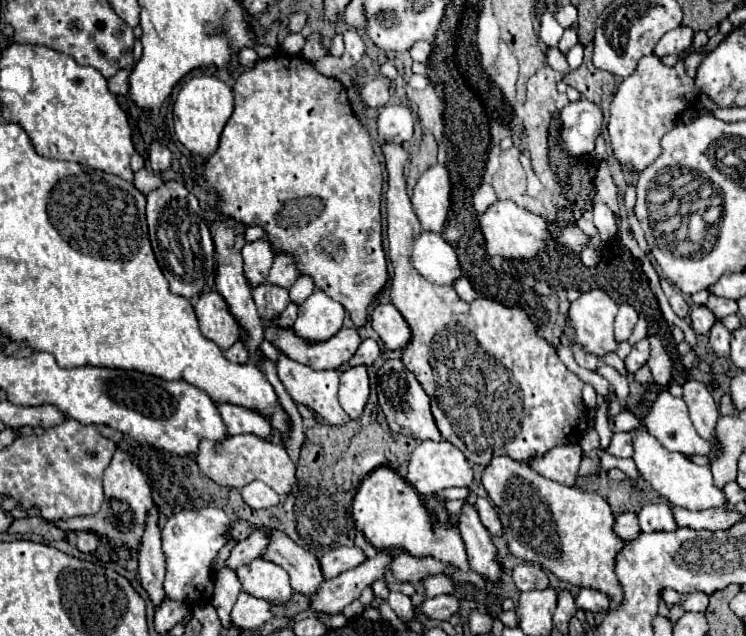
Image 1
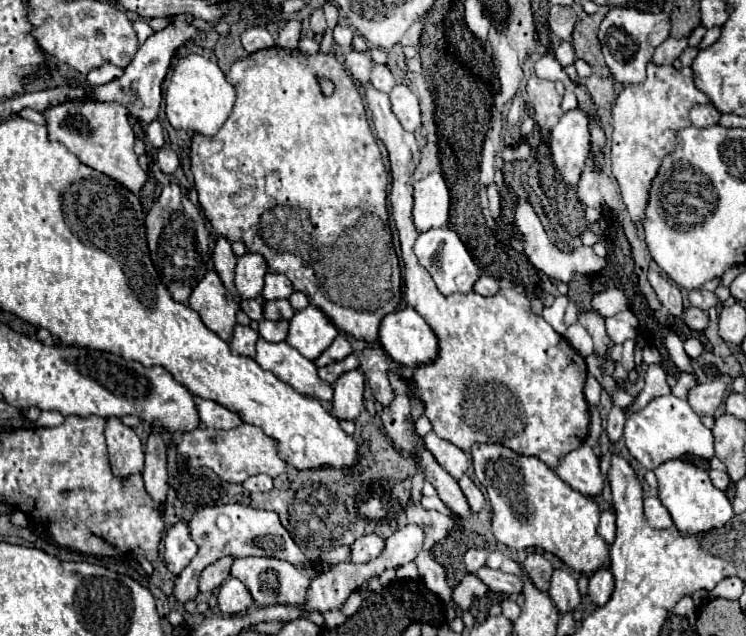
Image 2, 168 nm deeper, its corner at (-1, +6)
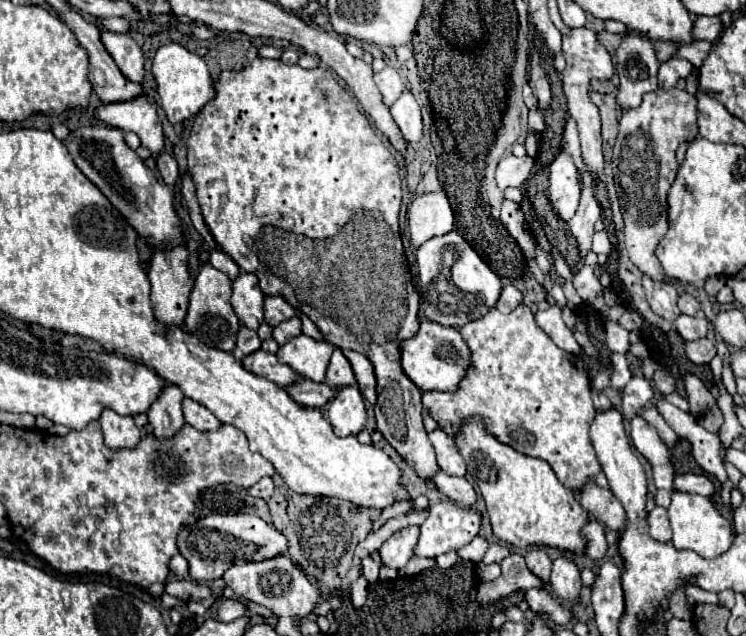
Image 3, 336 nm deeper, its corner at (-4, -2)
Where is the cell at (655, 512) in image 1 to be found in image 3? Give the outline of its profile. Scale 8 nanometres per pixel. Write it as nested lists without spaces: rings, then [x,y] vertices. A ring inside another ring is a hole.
[[[654,507],[648,515],[648,523],[650,523],[650,535],[658,541],[670,541],[672,539],[672,529],[670,529],[670,521],[666,515],[664,507]]]

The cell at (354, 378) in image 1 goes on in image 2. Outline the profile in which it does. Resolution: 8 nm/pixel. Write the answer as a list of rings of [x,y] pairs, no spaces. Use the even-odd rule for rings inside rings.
[[[359,369],[343,373],[333,385],[333,413],[337,419],[355,421],[363,409],[365,379]]]

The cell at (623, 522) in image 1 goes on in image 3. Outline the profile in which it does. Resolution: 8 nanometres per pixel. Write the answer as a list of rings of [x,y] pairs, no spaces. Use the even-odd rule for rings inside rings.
[[[590,521],[590,523],[584,525],[582,533],[584,533],[584,537],[588,539],[586,557],[590,557],[590,559],[602,559],[602,557],[606,555],[606,551],[608,551],[604,527],[602,527],[598,521]]]

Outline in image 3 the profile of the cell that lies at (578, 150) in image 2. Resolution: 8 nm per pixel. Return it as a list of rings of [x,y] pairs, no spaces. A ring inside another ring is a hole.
[[[562,143],[558,157],[550,163],[548,197],[552,207],[558,211],[558,217],[564,221],[570,221],[578,207],[578,199],[580,199],[578,177],[580,177],[578,167],[574,165],[574,159],[566,149],[566,143]]]

